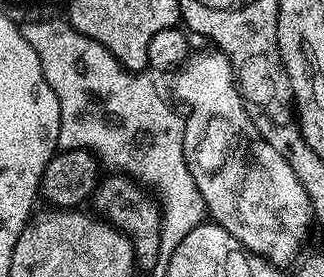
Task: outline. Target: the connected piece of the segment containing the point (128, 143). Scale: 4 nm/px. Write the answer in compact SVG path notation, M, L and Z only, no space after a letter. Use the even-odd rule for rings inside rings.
M42 19L39 23L21 24L22 36L40 57L40 65L44 69L44 77L48 85L56 93L60 101L60 137L58 143L66 143L62 150L76 149L74 143L86 143L85 151L92 151L98 156L103 168L114 173L131 175L134 179L152 189L160 200L162 208L162 236L160 237L159 260L165 261L176 253L176 245L188 237L192 229L204 219L204 204L200 189L196 189L194 180L190 178L190 170L184 157L184 149L178 151L174 147L174 139L158 139L158 99L154 99L154 91L150 91L150 83L140 79L133 71L126 71L92 37L84 37L69 22L58 19Z

